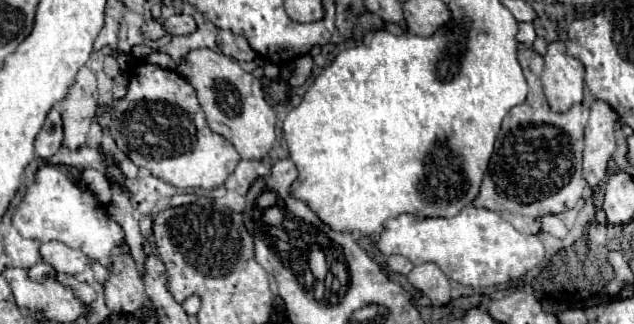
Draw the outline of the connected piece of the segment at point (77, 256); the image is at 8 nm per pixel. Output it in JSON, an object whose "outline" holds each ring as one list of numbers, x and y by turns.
{"outline":[[49,241,39,247,41,259,51,265,57,273,67,273,67,275,77,275,87,267,87,257,83,251,71,249,65,243,59,241]]}

